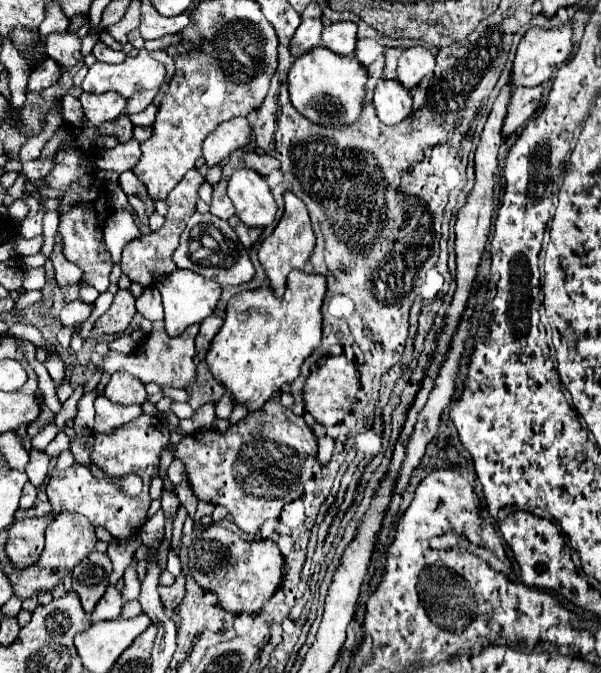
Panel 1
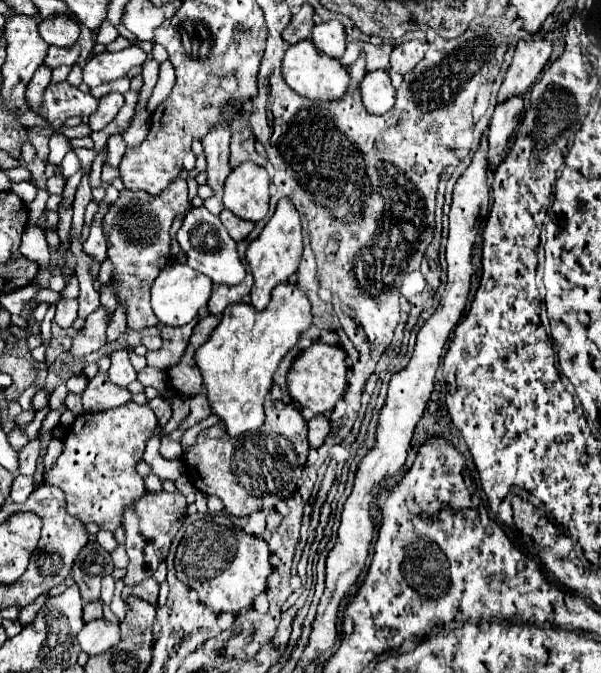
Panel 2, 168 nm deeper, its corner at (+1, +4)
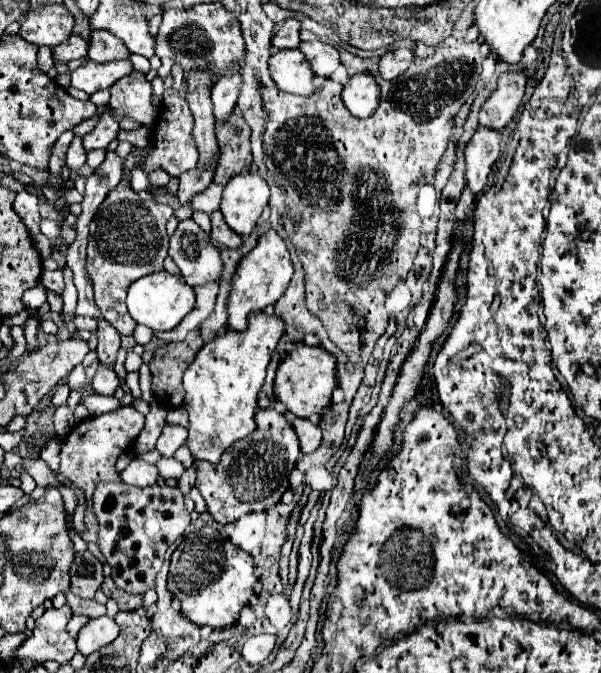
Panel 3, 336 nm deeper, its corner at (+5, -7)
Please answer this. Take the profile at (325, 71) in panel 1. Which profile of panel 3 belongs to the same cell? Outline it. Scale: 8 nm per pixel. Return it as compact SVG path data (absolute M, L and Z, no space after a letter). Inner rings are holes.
M298 49L276 51L268 59L268 69L272 81L278 89L292 95L312 95L316 87L312 85L314 73L310 71L310 63Z

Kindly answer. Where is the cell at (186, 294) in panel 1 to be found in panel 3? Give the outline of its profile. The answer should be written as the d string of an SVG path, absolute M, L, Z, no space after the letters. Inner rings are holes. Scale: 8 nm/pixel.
M158 271L154 275L146 275L138 279L134 285L130 285L126 297L130 317L136 323L142 323L154 331L168 331L176 327L192 311L194 301L196 301L194 289L182 277L170 275L168 271Z

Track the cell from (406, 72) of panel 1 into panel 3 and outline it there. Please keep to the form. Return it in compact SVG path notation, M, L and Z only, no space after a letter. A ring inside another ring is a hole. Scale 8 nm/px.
M394 49L380 57L380 77L382 79L396 79L404 69L408 69L412 63L412 51L410 49Z

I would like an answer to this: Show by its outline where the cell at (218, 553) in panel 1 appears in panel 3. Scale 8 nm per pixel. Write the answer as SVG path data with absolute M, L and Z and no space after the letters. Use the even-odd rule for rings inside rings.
M200 527L186 533L170 559L168 589L180 601L180 613L196 625L210 625L212 629L232 627L242 607L254 595L254 583L256 575L250 553L232 545L214 527Z

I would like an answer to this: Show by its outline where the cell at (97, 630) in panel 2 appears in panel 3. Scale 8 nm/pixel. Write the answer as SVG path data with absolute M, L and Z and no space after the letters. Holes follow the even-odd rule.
M102 615L96 619L90 619L78 633L78 651L82 655L90 655L94 651L98 651L100 647L112 643L118 637L118 625L114 619Z

